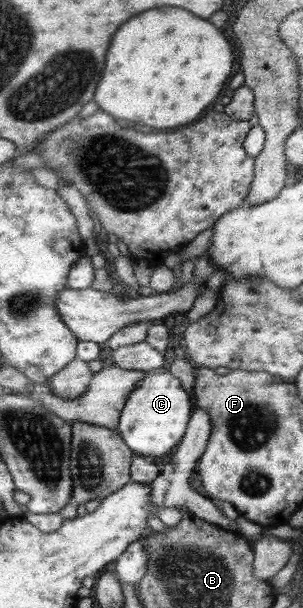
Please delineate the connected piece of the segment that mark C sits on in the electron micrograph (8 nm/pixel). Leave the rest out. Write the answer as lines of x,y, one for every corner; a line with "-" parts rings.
164,369
147,372
125,401
117,431
134,454
148,458
163,456
181,442
194,409
193,395
183,389
179,377

